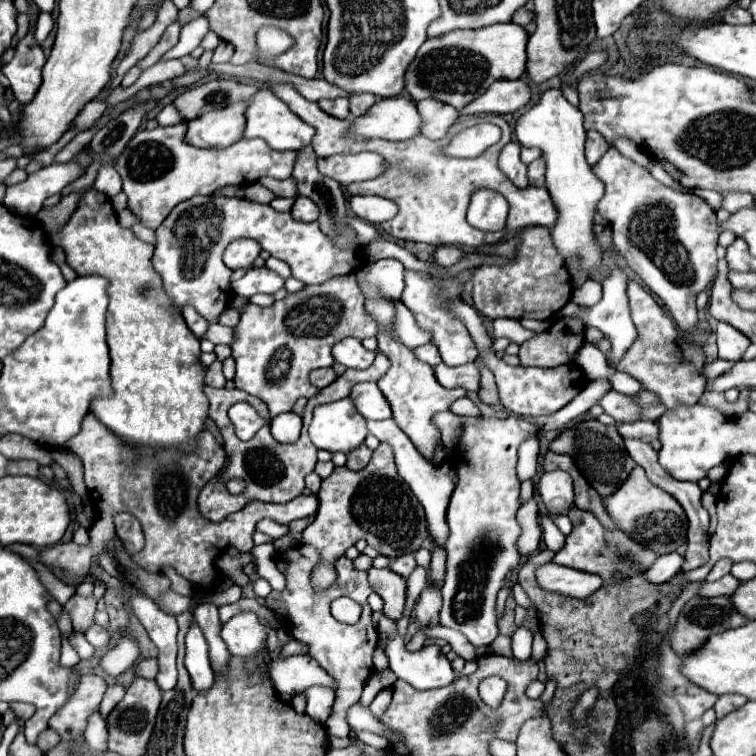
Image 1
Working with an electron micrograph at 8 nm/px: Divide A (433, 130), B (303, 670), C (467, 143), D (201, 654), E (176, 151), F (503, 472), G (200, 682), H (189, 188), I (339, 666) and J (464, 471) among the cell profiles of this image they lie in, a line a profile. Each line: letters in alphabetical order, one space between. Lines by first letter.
A
B
C
D G
E H
F J
I

